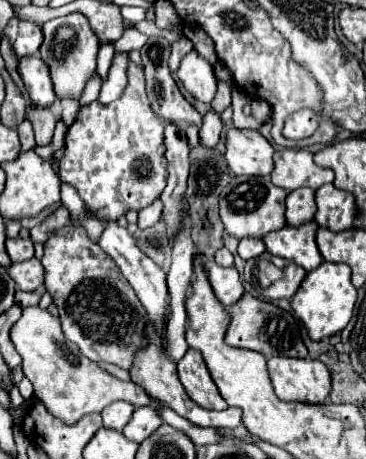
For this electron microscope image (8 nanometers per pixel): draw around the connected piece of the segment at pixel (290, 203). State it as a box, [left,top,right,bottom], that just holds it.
[285,188,317,226]

